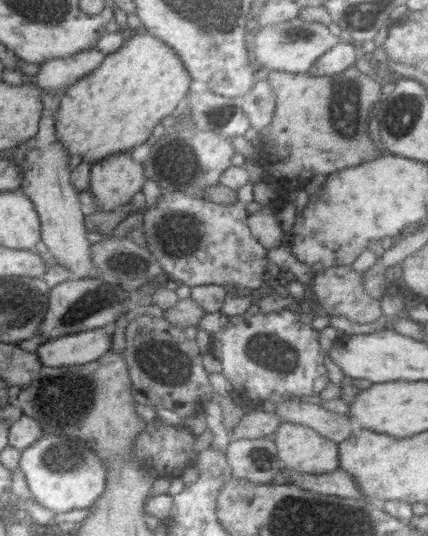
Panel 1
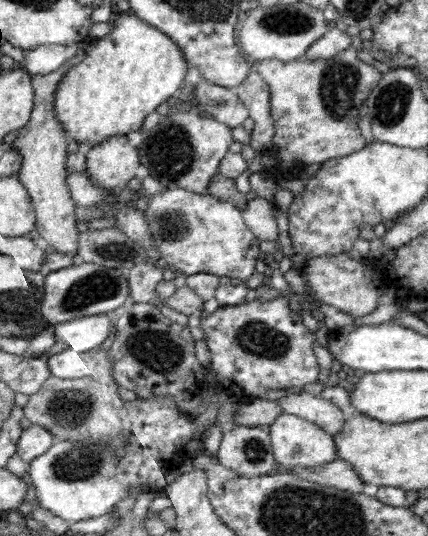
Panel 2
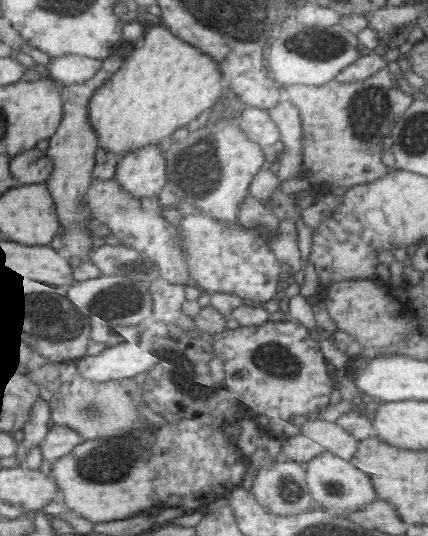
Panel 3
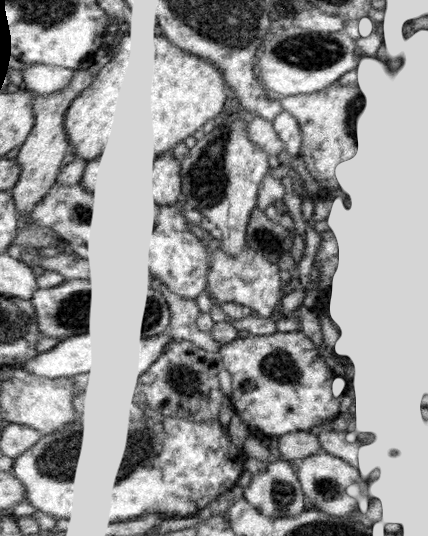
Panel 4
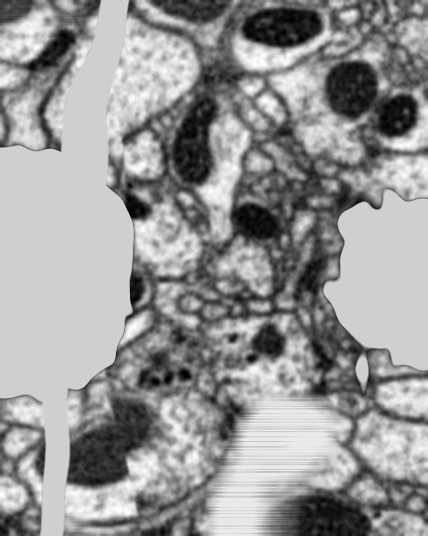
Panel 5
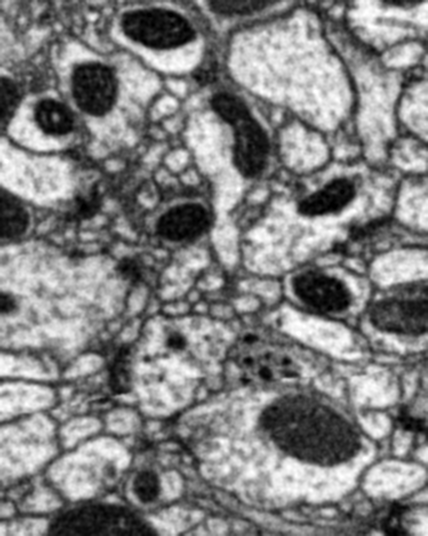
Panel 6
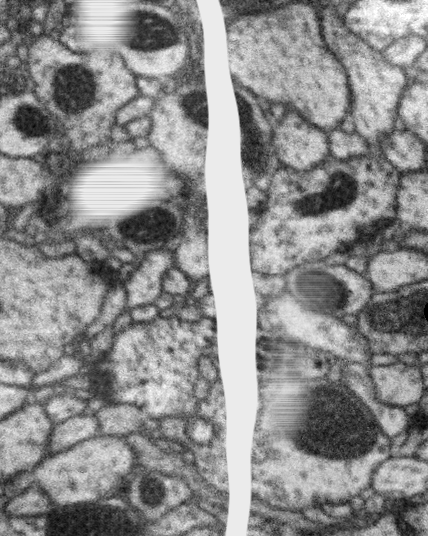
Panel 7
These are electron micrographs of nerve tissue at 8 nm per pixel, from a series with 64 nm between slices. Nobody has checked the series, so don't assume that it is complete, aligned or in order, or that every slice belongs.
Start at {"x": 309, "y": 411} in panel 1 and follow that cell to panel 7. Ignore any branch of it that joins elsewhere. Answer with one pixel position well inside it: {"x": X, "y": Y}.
{"x": 63, "y": 436}

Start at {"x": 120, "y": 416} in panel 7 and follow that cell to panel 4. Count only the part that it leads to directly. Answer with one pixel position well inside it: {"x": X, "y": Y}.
{"x": 300, "y": 445}

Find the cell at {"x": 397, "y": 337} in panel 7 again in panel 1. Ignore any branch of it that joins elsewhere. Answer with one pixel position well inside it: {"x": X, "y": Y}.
{"x": 10, "y": 310}

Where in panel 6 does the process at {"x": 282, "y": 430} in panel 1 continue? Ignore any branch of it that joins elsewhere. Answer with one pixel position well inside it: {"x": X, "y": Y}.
{"x": 95, "y": 467}

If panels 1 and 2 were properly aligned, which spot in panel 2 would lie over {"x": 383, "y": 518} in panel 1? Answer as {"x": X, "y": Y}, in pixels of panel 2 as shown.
{"x": 376, "y": 507}

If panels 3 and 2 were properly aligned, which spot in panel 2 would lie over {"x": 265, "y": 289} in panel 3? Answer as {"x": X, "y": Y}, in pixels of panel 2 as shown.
{"x": 245, "y": 267}

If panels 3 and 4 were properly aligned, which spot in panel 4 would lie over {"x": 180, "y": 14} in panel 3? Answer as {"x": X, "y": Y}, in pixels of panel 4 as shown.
{"x": 176, "y": 26}

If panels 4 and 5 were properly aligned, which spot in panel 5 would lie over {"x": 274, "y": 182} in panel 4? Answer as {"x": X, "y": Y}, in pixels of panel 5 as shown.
{"x": 257, "y": 159}

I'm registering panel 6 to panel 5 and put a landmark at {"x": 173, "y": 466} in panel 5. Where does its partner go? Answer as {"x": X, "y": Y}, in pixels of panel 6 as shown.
{"x": 255, "y": 467}

